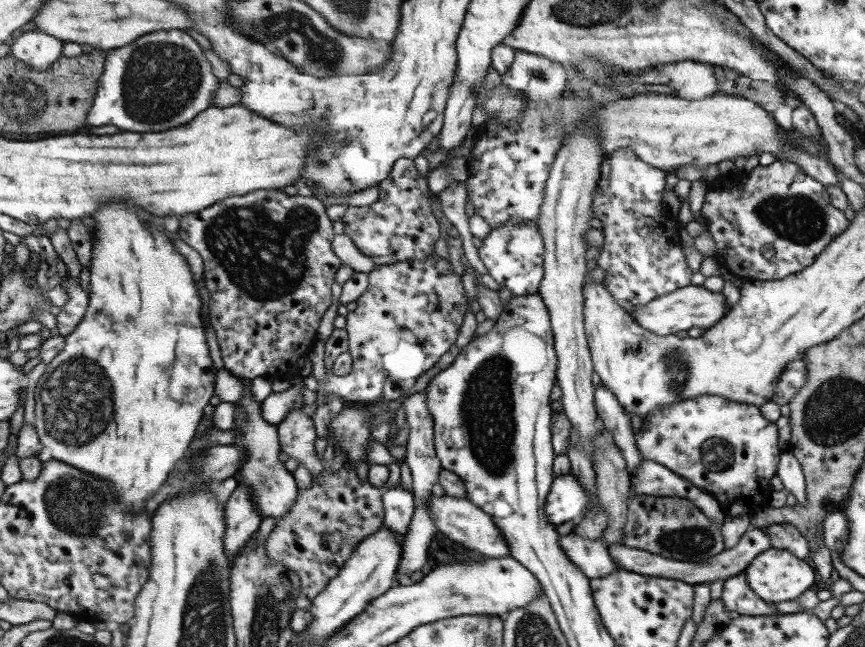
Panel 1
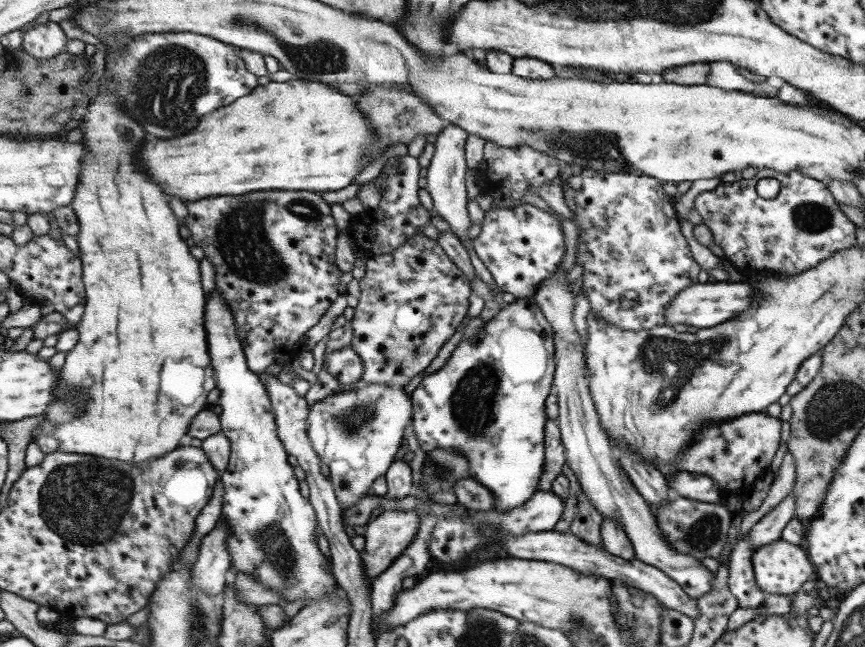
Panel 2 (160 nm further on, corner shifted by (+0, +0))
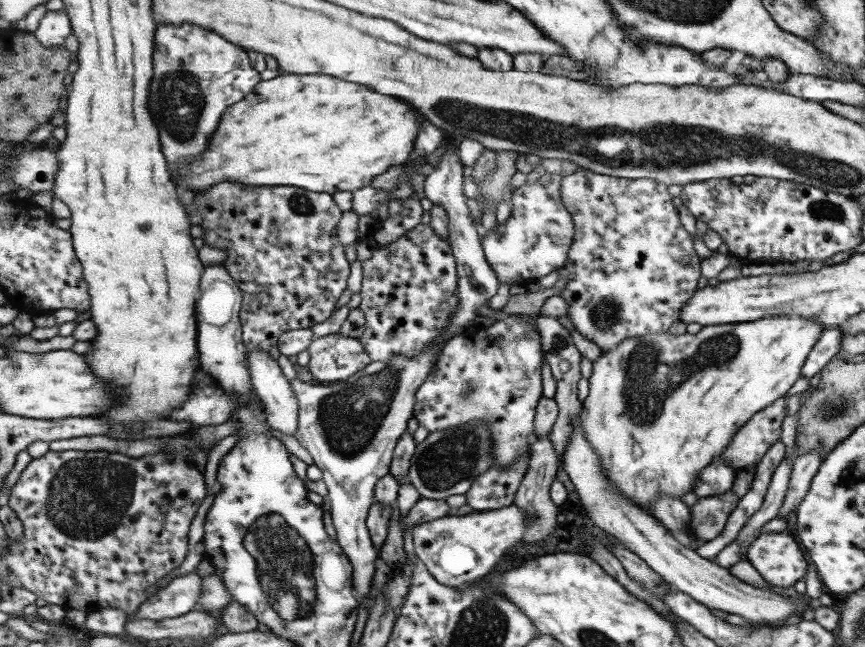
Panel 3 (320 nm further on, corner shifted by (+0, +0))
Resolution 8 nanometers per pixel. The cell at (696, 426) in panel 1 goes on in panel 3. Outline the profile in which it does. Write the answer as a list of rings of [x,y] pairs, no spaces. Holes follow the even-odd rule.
[[[785,396],[779,397],[769,406],[756,412],[743,426],[737,429],[725,450],[715,459],[723,459],[726,463],[729,463],[734,472],[757,464],[758,460],[767,452],[767,449],[779,439],[781,422],[786,415],[786,402]]]

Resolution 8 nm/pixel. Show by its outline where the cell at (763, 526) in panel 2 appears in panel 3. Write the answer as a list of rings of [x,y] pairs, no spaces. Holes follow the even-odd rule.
[[[817,449],[796,455],[792,462],[787,490],[775,518],[785,517],[797,510],[797,505],[807,492],[809,481],[815,474],[817,467],[820,466],[820,461],[820,452]]]

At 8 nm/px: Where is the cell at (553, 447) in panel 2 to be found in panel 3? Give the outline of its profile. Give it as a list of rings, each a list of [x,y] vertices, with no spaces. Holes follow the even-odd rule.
[[[548,434],[546,436],[540,436],[537,440],[530,443],[528,448],[530,450],[528,467],[519,483],[519,488],[516,490],[512,504],[518,506],[527,515],[527,520],[524,520],[522,541],[525,544],[537,546],[537,542],[549,538],[549,535],[557,525],[555,522],[556,515],[561,510],[550,501],[548,495],[548,490],[550,484],[554,481],[559,462],[551,446],[551,442],[549,442]]]

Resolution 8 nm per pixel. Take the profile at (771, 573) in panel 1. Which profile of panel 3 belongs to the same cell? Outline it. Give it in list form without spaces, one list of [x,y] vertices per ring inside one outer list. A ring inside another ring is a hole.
[[[788,532],[761,533],[747,547],[746,560],[767,583],[792,586],[804,578],[809,566],[797,539]]]

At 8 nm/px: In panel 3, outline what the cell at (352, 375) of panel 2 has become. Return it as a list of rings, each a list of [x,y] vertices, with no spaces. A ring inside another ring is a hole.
[[[339,332],[313,339],[308,352],[310,361],[307,367],[313,381],[320,384],[347,380],[372,363],[363,342]]]

